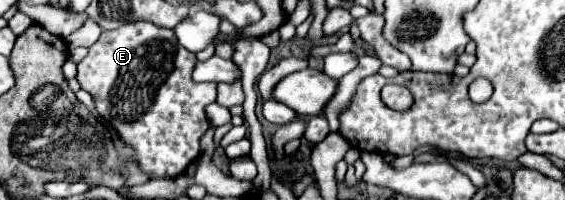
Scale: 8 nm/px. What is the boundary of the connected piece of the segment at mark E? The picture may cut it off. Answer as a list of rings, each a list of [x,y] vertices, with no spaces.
[[[146,21],[126,23],[114,31],[102,31],[86,59],[78,63],[76,79],[80,87],[92,95],[98,115],[112,125],[122,143],[134,149],[138,167],[150,179],[178,179],[184,175],[188,165],[200,157],[200,139],[210,127],[206,105],[216,101],[216,85],[194,83],[190,77],[194,63],[196,57],[174,41],[172,29]]]

